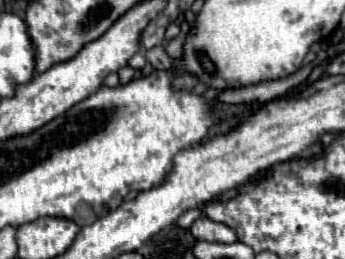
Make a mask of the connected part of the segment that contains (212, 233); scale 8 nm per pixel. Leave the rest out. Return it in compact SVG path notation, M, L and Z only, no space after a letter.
M199 217L191 225L189 231L195 239L203 239L203 241L217 241L217 243L235 243L237 241L237 235L231 227L227 227L225 223L211 221L207 217Z

